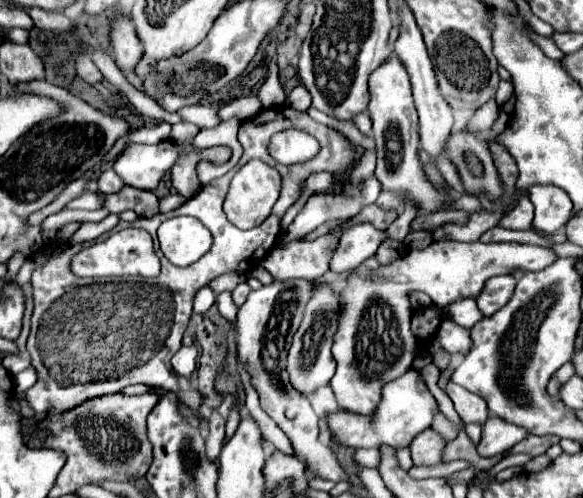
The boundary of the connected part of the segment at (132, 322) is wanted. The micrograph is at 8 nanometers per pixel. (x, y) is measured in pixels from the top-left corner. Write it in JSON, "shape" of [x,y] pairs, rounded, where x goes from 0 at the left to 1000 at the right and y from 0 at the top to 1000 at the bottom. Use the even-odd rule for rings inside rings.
{"shape":[[[484,209],[480,217],[453,217],[436,237],[415,245],[412,249],[412,265],[408,265],[408,281],[419,293],[419,309],[415,309],[415,317],[412,317],[405,337],[415,337],[425,321],[443,317],[449,325],[460,325],[467,337],[473,337],[480,345],[480,353],[484,353],[484,365],[487,365],[484,382],[480,382],[480,398],[467,418],[467,430],[446,454],[429,458],[429,462],[412,462],[388,438],[388,430],[381,422],[381,410],[384,410],[384,398],[388,398],[388,386],[391,386],[391,369],[395,369],[395,361],[398,361],[398,353],[405,345],[405,341],[395,341],[388,353],[381,353],[374,361],[364,361],[353,378],[346,378],[340,386],[340,394],[326,398],[309,418],[302,418],[302,422],[295,422],[288,430],[271,430],[271,434],[264,434],[257,442],[244,438],[244,458],[254,462],[261,470],[261,478],[268,478],[268,462],[285,438],[312,434],[312,430],[326,430],[326,434],[340,438],[353,458],[360,458],[360,466],[367,474],[367,494],[360,498],[360,506],[353,514],[346,514],[329,534],[305,538],[305,534],[298,534],[292,526],[278,526],[278,546],[261,562],[254,562],[254,558],[144,562],[144,558],[134,558],[120,542],[120,526],[123,526],[130,502],[136,502],[123,494],[123,498],[113,498],[110,506],[103,506],[99,514],[89,514],[79,534],[58,542],[58,550],[55,550],[58,631],[55,631],[55,663],[51,663],[51,679],[48,679],[48,707],[55,715],[55,735],[65,747],[65,767],[45,787],[45,803],[58,819],[62,839],[79,831],[79,823],[106,827],[106,823],[117,823],[117,819],[127,819],[127,815],[141,811],[151,799],[178,795],[185,787],[202,787],[202,783],[209,783],[209,779],[216,779],[223,771],[237,771],[237,767],[257,771],[261,779],[281,779],[285,787],[298,787],[319,815],[326,815],[329,823],[343,827],[343,815],[346,815],[343,787],[329,775],[329,767],[322,759],[305,755],[298,747],[295,731],[292,731],[292,719],[312,695],[312,671],[316,671],[316,663],[322,655],[322,643],[326,643],[326,618],[329,618],[326,614],[326,598],[346,574],[360,570],[367,558],[374,558],[381,550],[391,550],[391,546],[429,546],[449,526],[449,518],[470,498],[473,470],[480,462],[480,442],[484,442],[487,426],[518,394],[518,369],[525,365],[525,357],[532,349],[539,349],[539,345],[593,345],[611,325],[607,293],[600,289],[600,281],[590,269],[583,269],[576,261],[566,261],[556,249],[539,245],[525,225],[511,225],[494,209]],[[491,253],[521,253],[525,261],[535,261],[535,269],[542,269],[545,281],[549,281],[545,313],[539,313],[532,325],[521,325],[521,329],[504,329],[504,333],[484,333],[480,329],[477,333],[477,325],[470,325],[463,317],[463,309],[460,309],[460,285],[463,285],[470,265],[480,265]]]}

